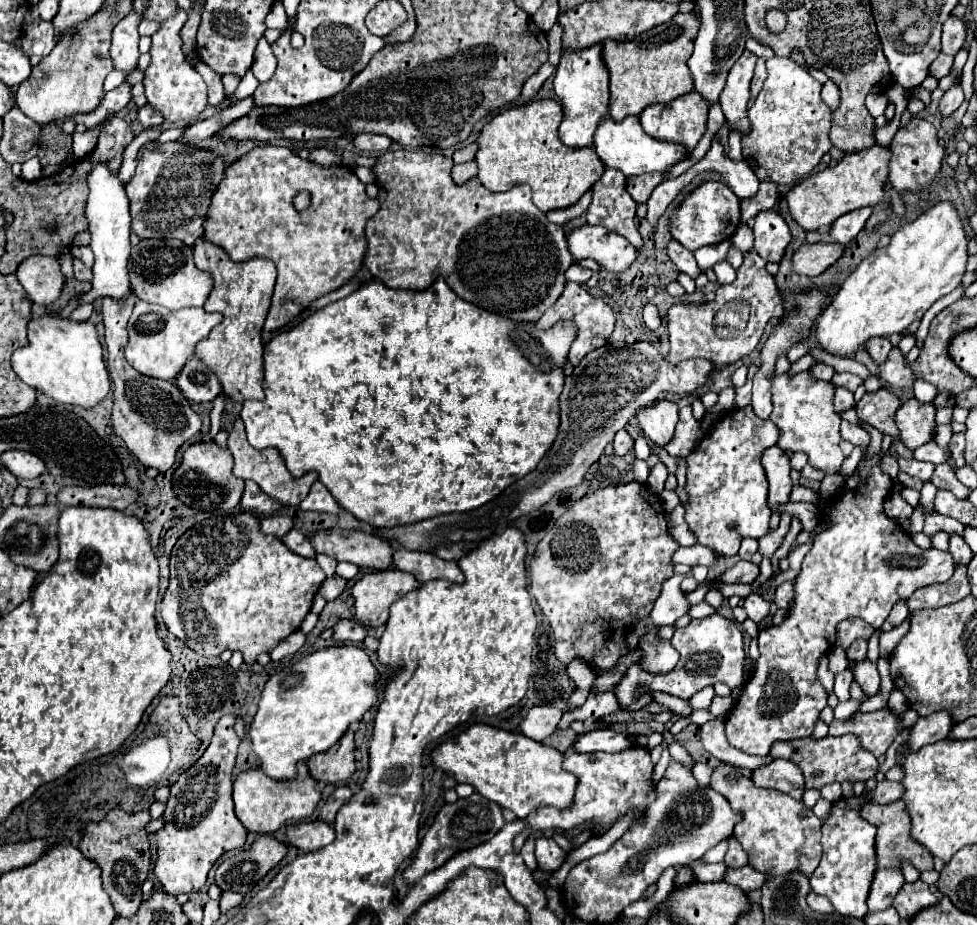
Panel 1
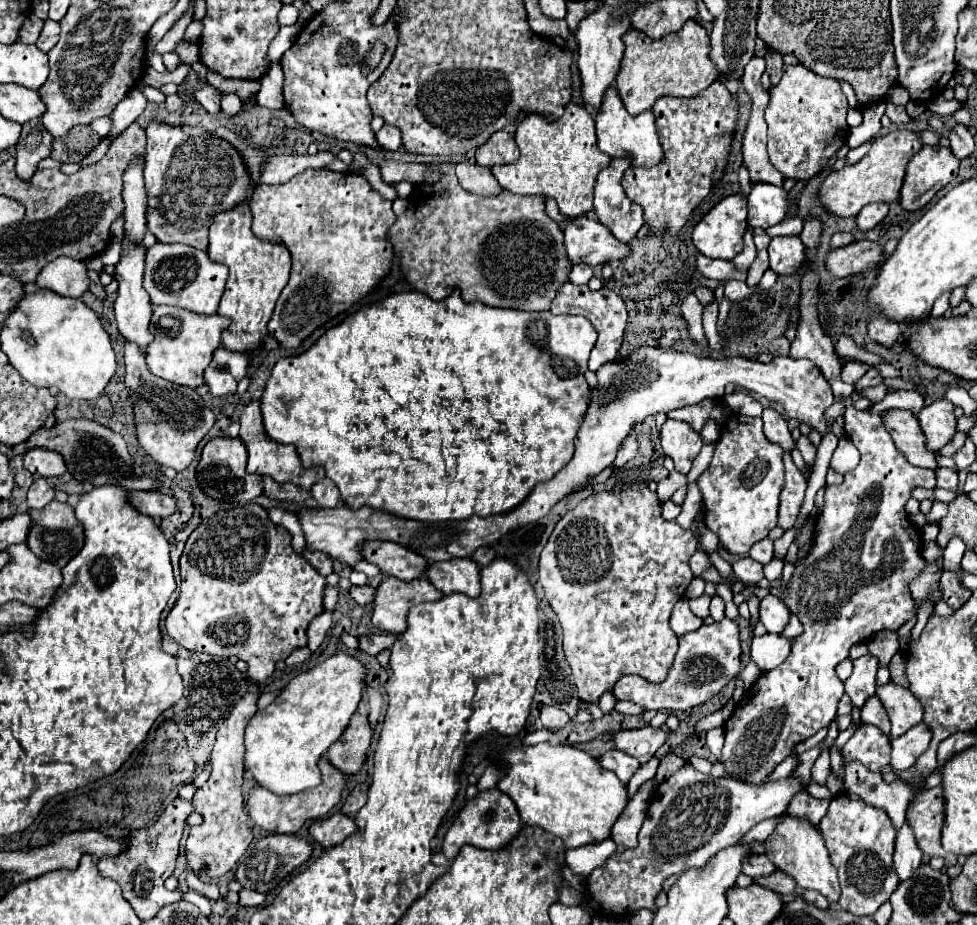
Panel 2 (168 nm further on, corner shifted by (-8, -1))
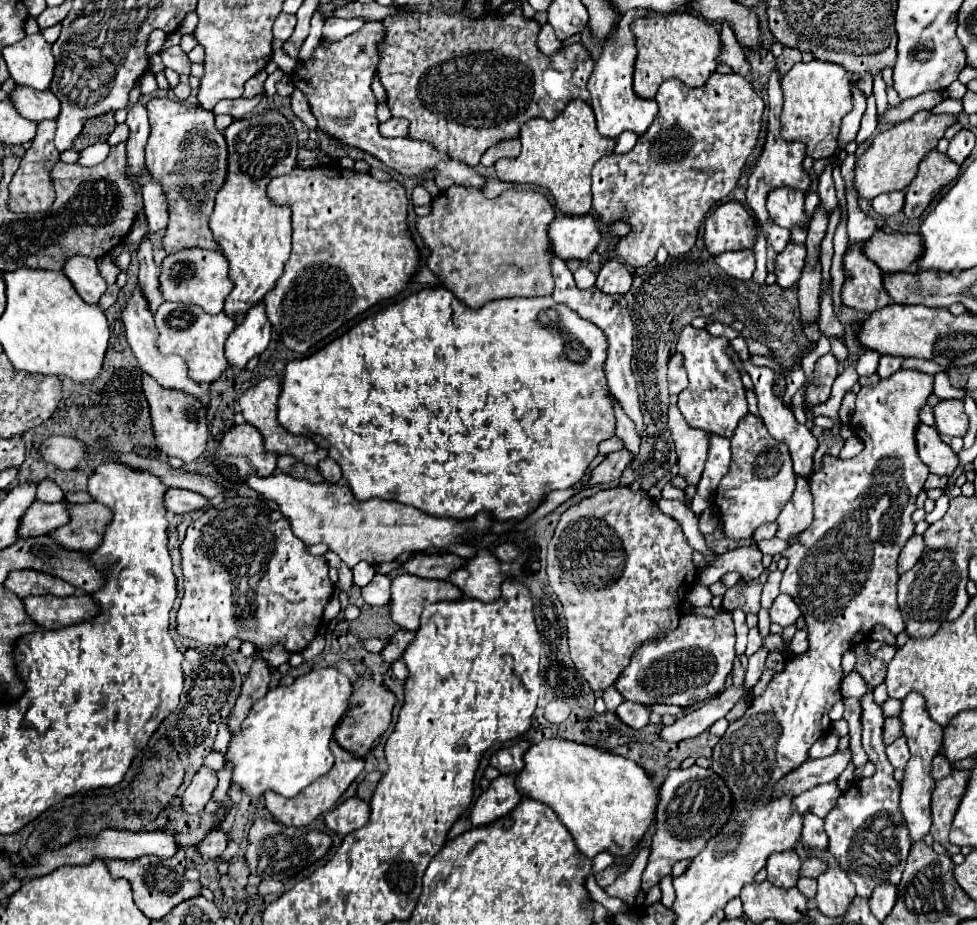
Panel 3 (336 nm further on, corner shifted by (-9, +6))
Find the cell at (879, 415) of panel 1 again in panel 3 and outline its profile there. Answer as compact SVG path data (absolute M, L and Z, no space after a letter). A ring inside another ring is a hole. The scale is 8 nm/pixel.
M920 424L920 428L916 430L916 442L918 442L918 454L932 474L952 476L954 470L960 466L958 454L940 440L934 428Z

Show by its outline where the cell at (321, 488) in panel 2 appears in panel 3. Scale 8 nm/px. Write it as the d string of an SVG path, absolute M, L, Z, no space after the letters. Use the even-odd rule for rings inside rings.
M326 458L326 460L318 462L318 470L320 470L320 474L324 476L326 482L336 484L336 482L340 482L340 478L342 478L342 470L338 468L338 464L336 464L332 458Z

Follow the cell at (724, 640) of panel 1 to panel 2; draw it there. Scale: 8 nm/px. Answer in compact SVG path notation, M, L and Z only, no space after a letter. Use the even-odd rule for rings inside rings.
M725 617L719 623L701 625L697 631L685 633L679 639L679 653L669 671L669 677L663 683L653 685L647 683L643 677L625 675L615 683L613 693L619 701L631 701L647 711L685 711L715 697L717 681L719 679L729 681L739 673L739 669L741 669L739 625Z

